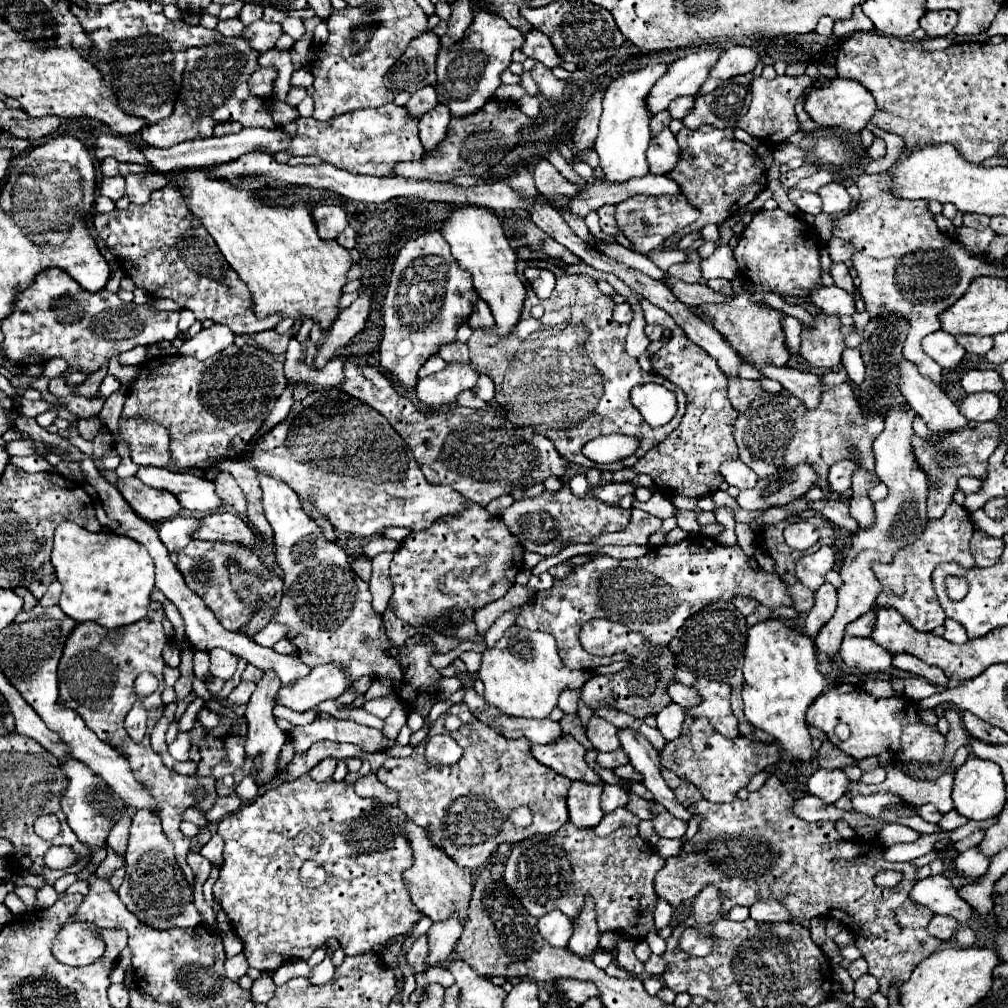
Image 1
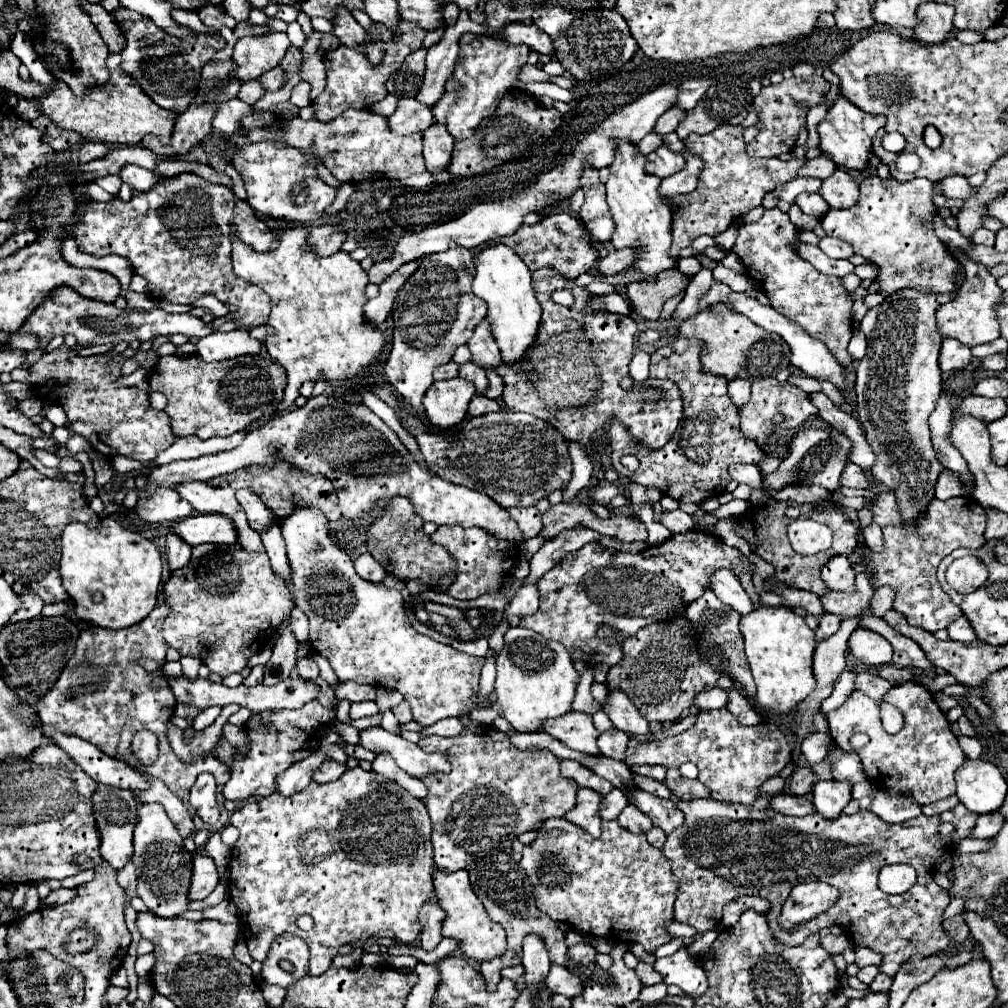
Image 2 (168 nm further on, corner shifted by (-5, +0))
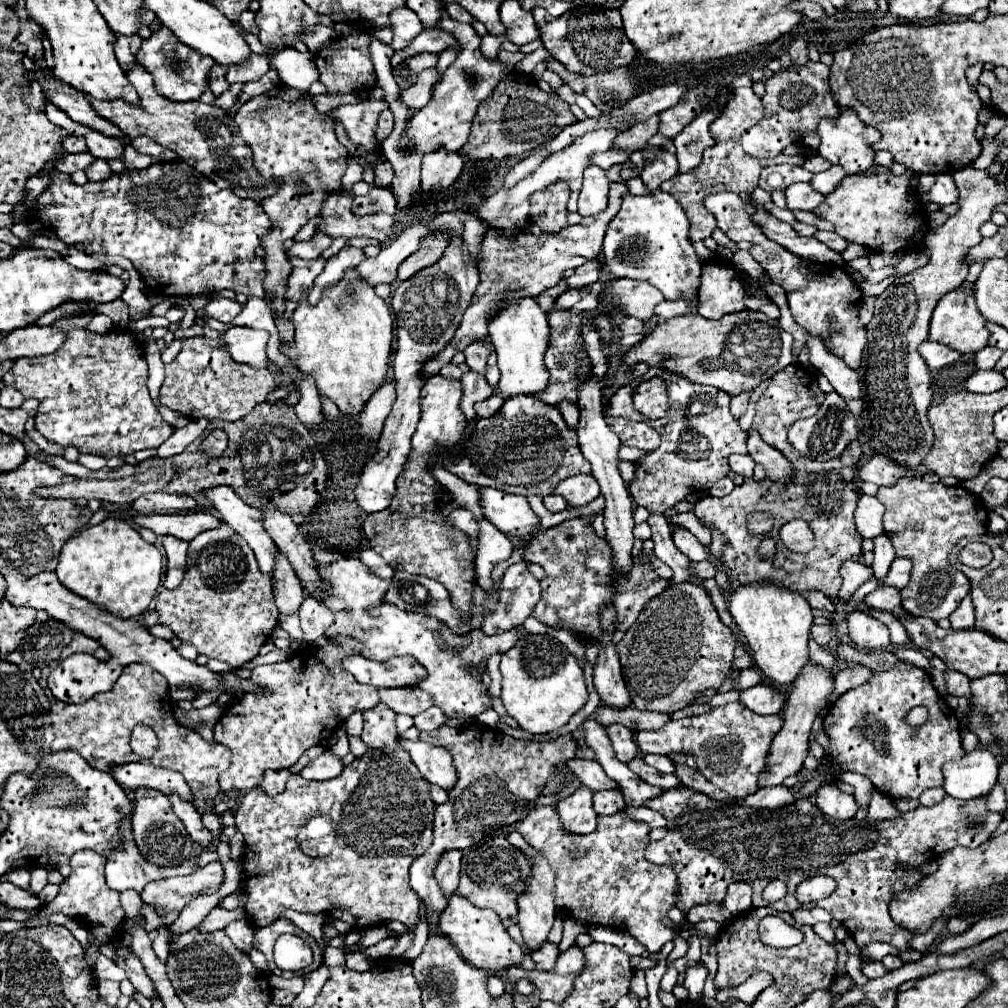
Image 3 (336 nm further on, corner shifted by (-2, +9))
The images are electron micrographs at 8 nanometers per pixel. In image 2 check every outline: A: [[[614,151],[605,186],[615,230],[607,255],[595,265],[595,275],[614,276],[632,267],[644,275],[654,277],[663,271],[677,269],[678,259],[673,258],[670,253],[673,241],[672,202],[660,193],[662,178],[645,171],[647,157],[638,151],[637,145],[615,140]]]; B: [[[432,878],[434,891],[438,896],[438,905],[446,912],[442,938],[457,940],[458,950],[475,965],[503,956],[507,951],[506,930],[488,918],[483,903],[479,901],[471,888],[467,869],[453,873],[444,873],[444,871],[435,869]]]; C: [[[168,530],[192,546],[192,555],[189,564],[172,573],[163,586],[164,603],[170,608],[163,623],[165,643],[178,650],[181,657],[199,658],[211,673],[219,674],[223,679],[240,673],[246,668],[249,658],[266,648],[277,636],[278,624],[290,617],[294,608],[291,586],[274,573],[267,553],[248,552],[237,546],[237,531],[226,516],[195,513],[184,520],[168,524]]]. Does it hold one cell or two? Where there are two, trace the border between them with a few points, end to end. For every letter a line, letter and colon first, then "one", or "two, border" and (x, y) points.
A: two, border (610, 247), (616, 249), (631, 248), (635, 252), (632, 266)
B: one
C: two, border (235, 543), (205, 542), (192, 547)

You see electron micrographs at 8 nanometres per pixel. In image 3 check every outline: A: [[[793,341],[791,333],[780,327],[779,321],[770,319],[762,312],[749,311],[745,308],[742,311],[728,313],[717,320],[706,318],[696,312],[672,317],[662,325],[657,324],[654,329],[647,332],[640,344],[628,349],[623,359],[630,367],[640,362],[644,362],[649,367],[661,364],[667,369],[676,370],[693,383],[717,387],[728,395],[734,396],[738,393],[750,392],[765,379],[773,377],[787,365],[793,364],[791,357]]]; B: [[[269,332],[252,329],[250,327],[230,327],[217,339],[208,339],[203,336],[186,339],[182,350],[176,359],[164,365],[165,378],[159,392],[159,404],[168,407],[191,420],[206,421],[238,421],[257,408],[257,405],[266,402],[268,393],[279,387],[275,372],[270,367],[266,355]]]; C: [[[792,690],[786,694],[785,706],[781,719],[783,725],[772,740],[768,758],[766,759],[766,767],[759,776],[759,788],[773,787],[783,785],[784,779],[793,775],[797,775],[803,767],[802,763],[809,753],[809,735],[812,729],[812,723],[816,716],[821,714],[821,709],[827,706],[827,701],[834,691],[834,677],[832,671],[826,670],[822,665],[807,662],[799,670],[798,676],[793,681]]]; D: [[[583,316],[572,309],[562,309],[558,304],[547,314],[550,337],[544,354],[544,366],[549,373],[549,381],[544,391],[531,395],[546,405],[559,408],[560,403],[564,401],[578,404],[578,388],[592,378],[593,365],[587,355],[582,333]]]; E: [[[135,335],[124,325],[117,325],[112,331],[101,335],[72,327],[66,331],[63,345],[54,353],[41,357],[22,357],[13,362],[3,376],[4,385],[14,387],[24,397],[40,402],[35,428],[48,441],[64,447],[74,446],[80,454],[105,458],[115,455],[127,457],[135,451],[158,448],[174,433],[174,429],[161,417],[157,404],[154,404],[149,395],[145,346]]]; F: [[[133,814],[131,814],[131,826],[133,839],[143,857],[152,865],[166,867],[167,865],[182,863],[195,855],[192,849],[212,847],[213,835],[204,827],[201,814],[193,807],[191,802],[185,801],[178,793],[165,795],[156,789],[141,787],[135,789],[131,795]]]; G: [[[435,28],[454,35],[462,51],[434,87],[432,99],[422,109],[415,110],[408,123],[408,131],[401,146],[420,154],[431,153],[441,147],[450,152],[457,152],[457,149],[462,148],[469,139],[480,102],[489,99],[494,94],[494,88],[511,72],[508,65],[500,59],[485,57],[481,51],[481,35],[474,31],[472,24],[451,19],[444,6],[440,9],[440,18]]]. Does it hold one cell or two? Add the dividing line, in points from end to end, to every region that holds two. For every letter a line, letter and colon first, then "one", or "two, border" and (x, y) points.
A: one
B: two, border (218, 338), (218, 346), (238, 362), (246, 362), (256, 368), (269, 367)
C: one
D: one
E: one
F: two, border (167, 795), (171, 810), (196, 845)
G: one

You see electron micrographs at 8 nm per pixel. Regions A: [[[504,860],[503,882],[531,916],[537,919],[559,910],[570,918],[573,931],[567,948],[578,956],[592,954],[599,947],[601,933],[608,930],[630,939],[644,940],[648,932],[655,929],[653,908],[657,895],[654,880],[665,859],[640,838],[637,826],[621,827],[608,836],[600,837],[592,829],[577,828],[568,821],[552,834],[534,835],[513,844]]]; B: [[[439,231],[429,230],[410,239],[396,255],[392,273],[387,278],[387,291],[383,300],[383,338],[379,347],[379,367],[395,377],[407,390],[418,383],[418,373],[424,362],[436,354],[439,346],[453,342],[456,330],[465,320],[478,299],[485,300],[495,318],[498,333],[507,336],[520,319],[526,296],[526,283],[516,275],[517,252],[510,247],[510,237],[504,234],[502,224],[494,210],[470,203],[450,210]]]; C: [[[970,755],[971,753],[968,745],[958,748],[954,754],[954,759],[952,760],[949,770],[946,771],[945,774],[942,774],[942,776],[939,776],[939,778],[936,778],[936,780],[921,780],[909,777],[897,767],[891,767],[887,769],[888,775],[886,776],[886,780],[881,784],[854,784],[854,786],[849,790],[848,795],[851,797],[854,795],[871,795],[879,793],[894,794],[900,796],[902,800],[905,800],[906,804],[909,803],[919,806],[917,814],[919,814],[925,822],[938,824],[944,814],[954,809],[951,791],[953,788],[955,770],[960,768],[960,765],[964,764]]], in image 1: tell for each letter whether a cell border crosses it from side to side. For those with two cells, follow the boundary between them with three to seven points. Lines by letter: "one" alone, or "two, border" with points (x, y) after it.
A: two, border (572, 921), (589, 894), (594, 901), (597, 928), (601, 932)
B: two, border (439, 230), (441, 237), (450, 248), (451, 255), (471, 276), (473, 288), (479, 298)
C: two, border (919, 807), (929, 802), (942, 815)

